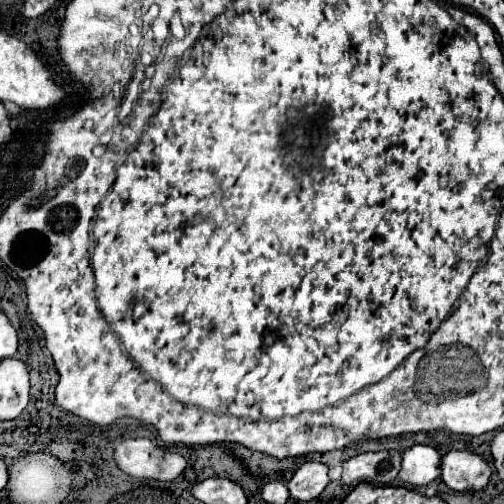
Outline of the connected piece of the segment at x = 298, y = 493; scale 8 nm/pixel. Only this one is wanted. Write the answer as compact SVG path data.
M306 462L288 482L290 496L296 500L312 500L328 486L328 466L322 462Z

